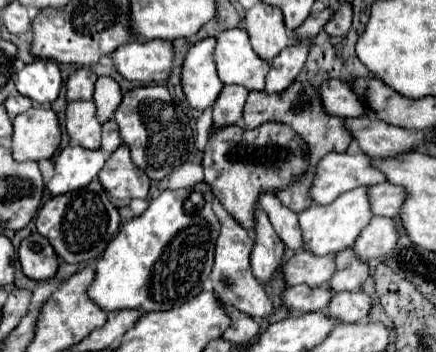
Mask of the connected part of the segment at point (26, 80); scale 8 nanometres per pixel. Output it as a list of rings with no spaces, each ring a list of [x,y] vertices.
[[[35,60],[17,74],[17,90],[39,104],[51,104],[61,90],[61,72],[53,60]]]

